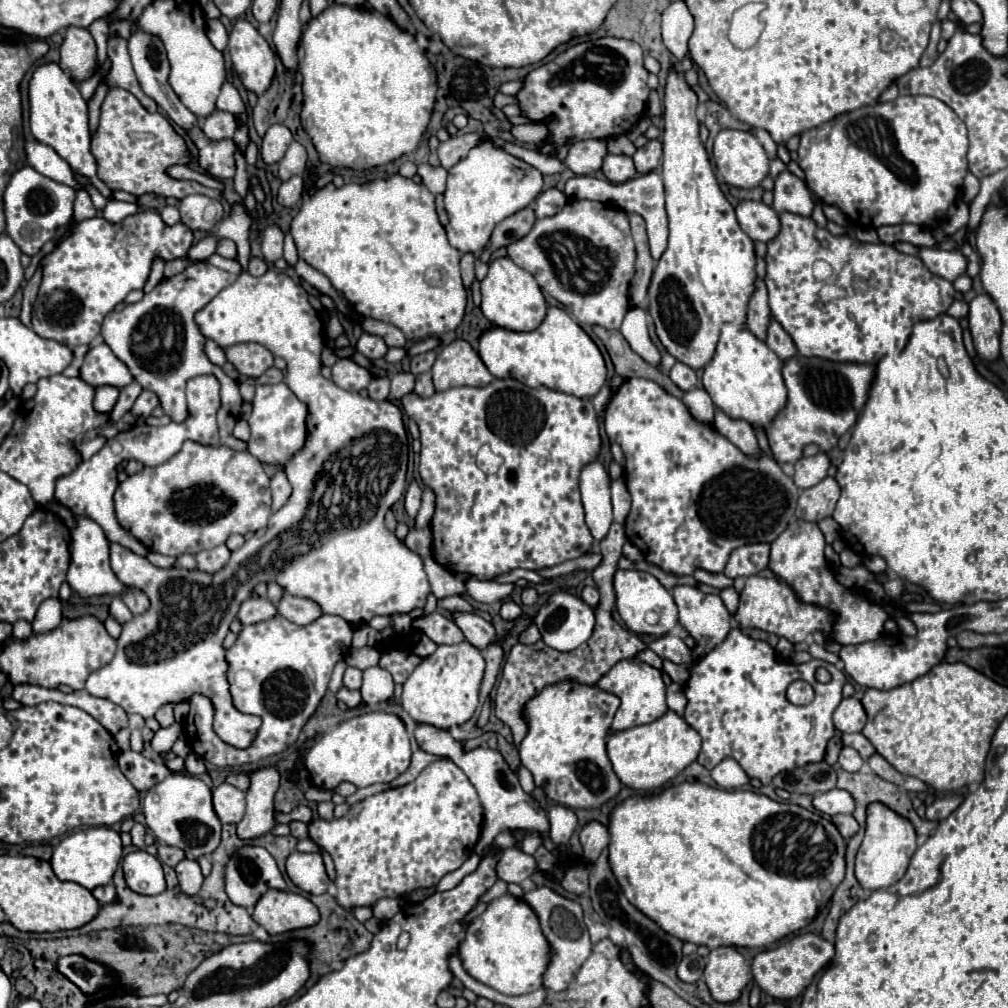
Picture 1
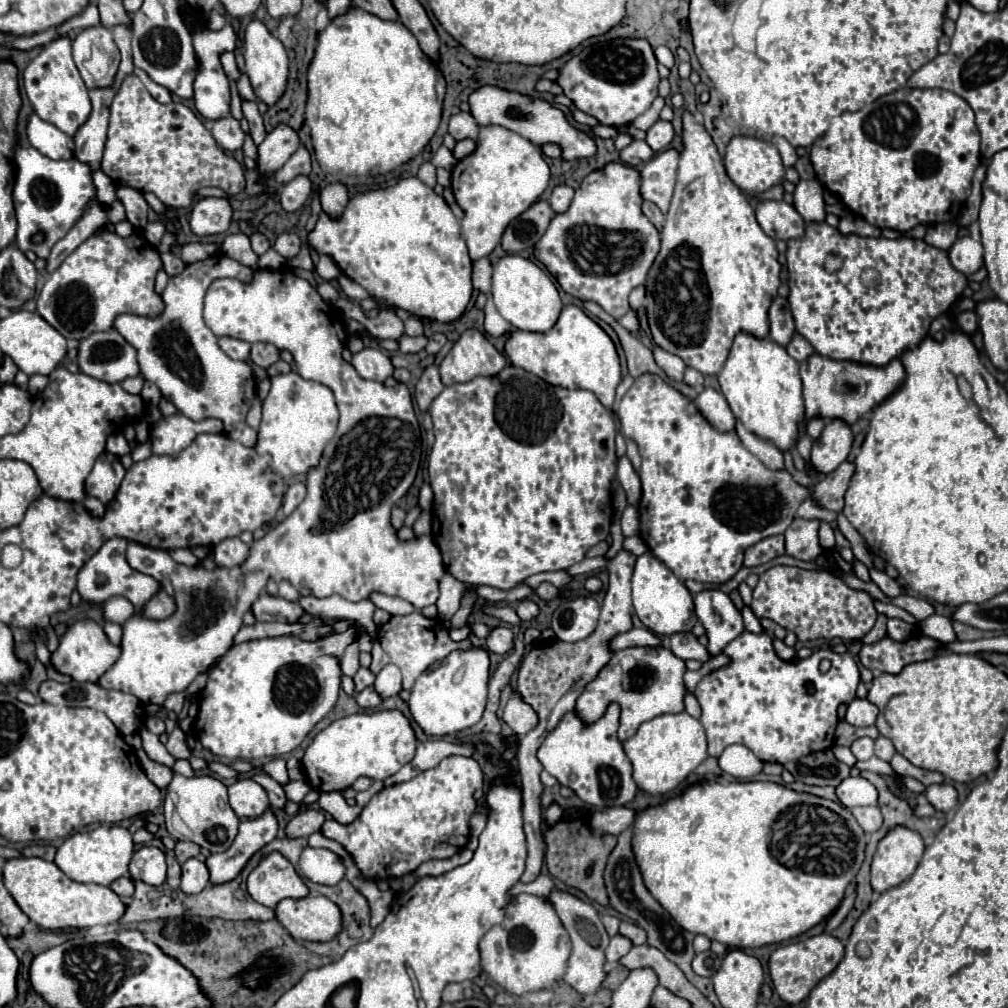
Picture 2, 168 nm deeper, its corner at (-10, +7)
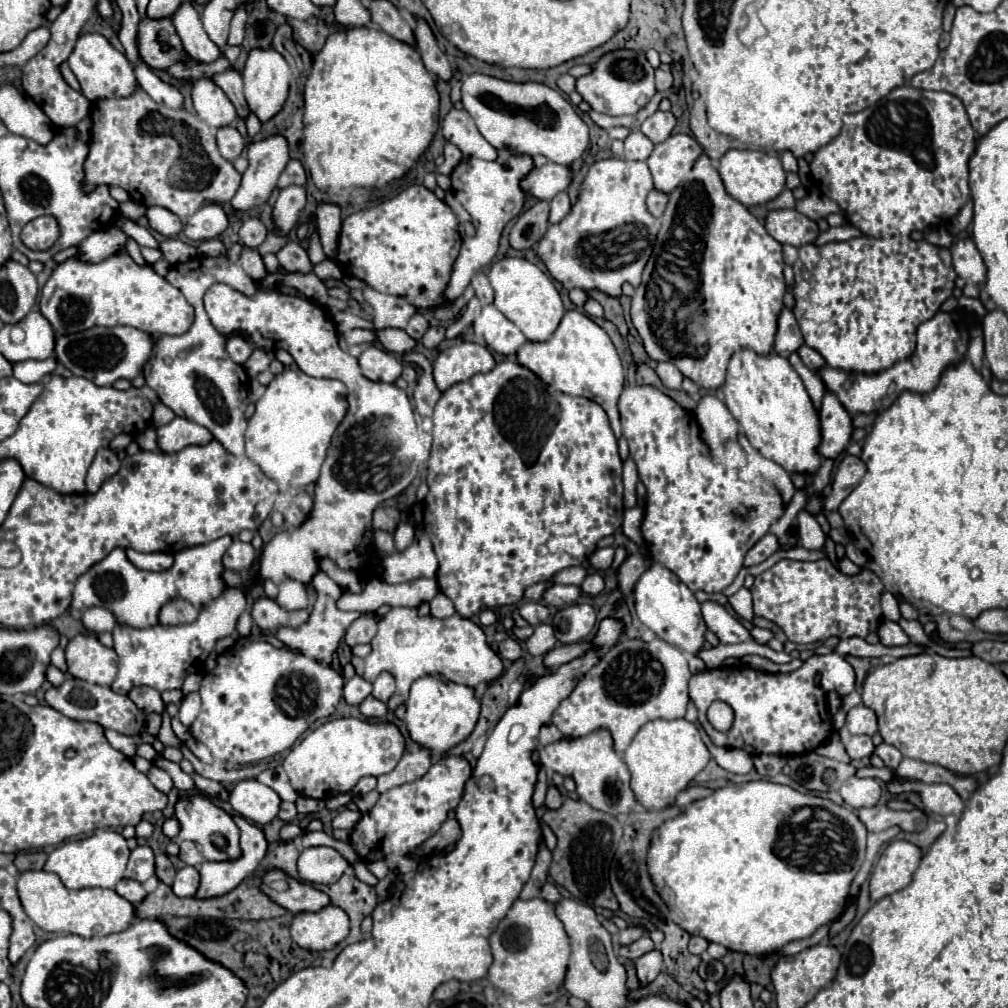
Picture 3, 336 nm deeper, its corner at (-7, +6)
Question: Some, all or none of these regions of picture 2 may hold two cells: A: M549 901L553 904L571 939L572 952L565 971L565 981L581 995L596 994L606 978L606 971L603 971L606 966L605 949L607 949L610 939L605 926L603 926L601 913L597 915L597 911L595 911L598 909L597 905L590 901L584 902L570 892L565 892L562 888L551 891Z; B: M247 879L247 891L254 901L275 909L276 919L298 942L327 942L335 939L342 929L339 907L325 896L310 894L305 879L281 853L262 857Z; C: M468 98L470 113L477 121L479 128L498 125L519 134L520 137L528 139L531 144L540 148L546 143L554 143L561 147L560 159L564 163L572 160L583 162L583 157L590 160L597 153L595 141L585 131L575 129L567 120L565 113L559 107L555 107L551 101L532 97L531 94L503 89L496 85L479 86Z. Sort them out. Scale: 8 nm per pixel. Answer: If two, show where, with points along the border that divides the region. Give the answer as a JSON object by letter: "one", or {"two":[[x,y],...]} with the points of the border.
{"A":"one","B":{"two":[[310,894],[303,898],[284,898],[275,908]]},"C":"one"}

